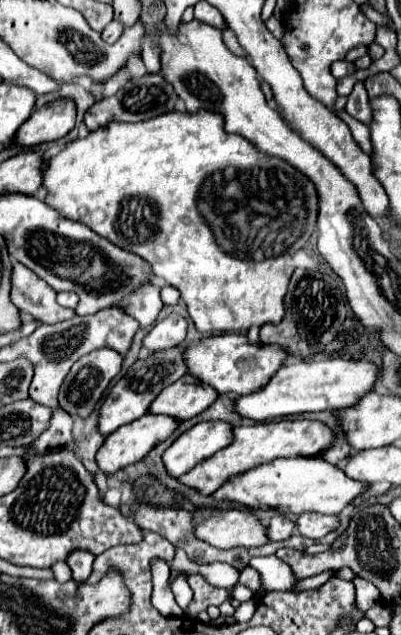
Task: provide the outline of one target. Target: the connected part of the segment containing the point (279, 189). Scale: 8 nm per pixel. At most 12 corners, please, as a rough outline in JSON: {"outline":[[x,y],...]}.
{"outline":[[217,112],[111,122],[45,204],[199,332],[283,318],[319,196]]}

